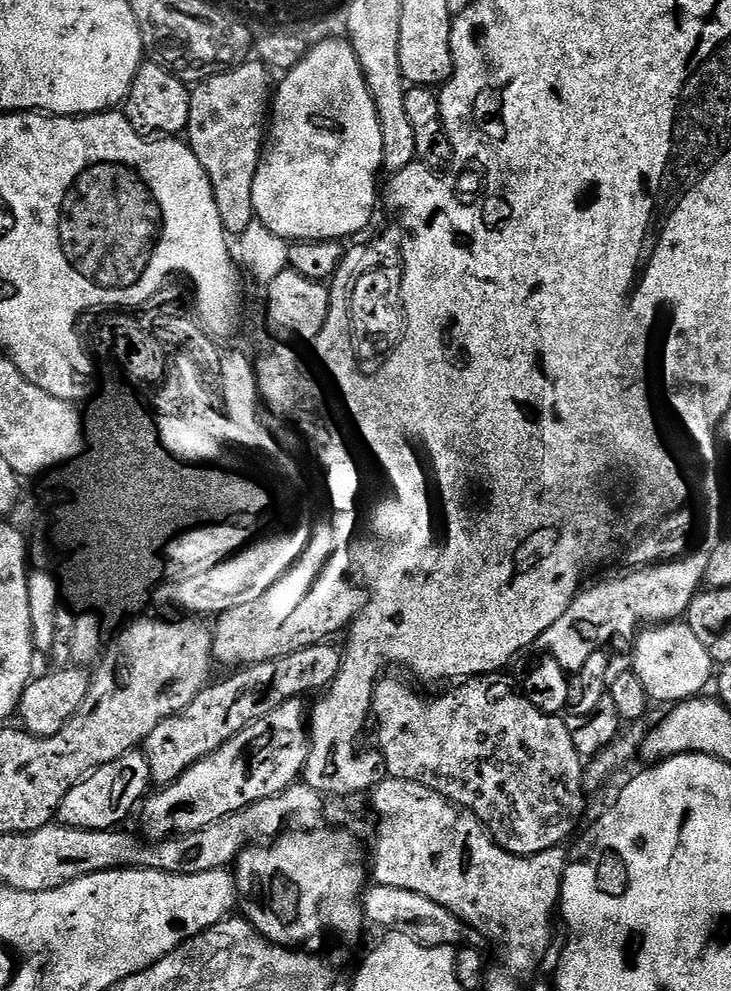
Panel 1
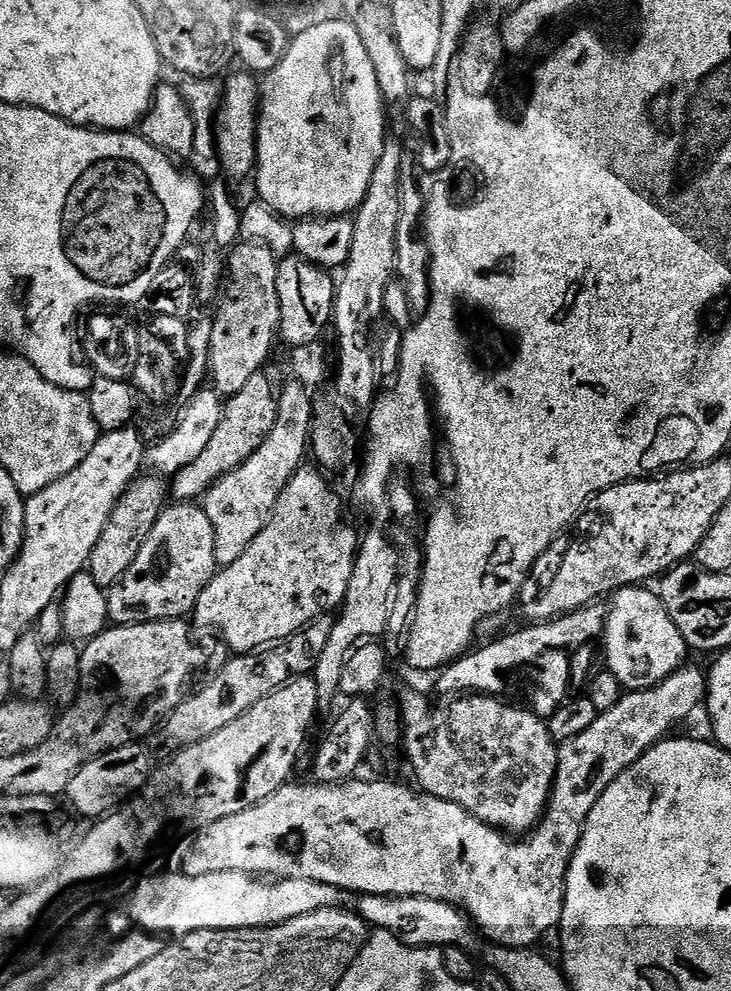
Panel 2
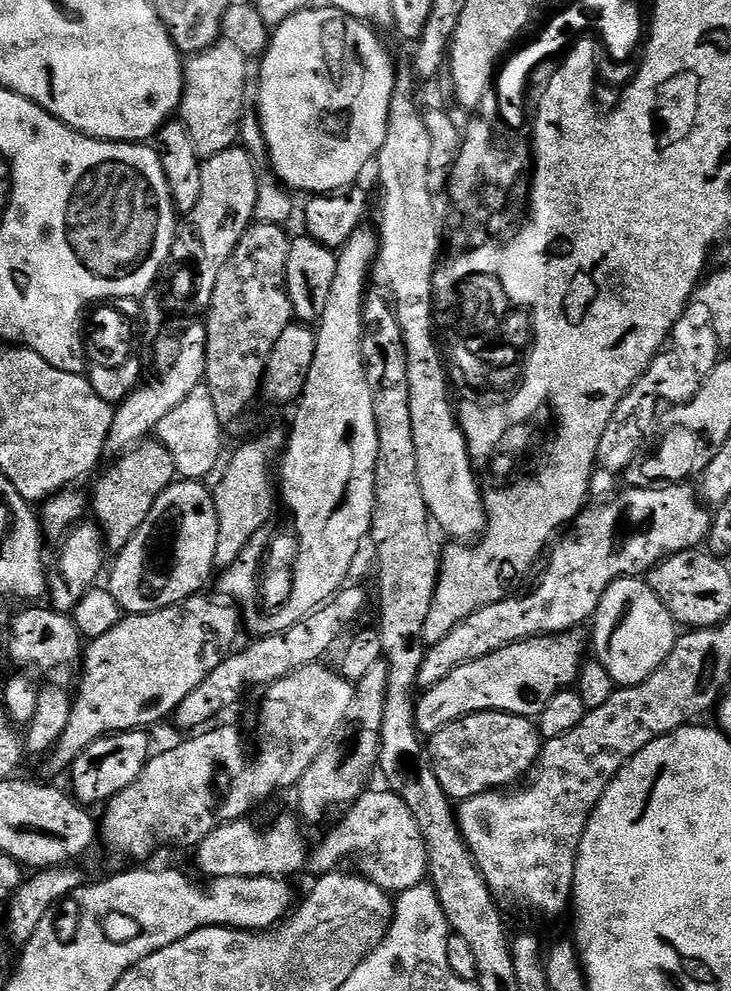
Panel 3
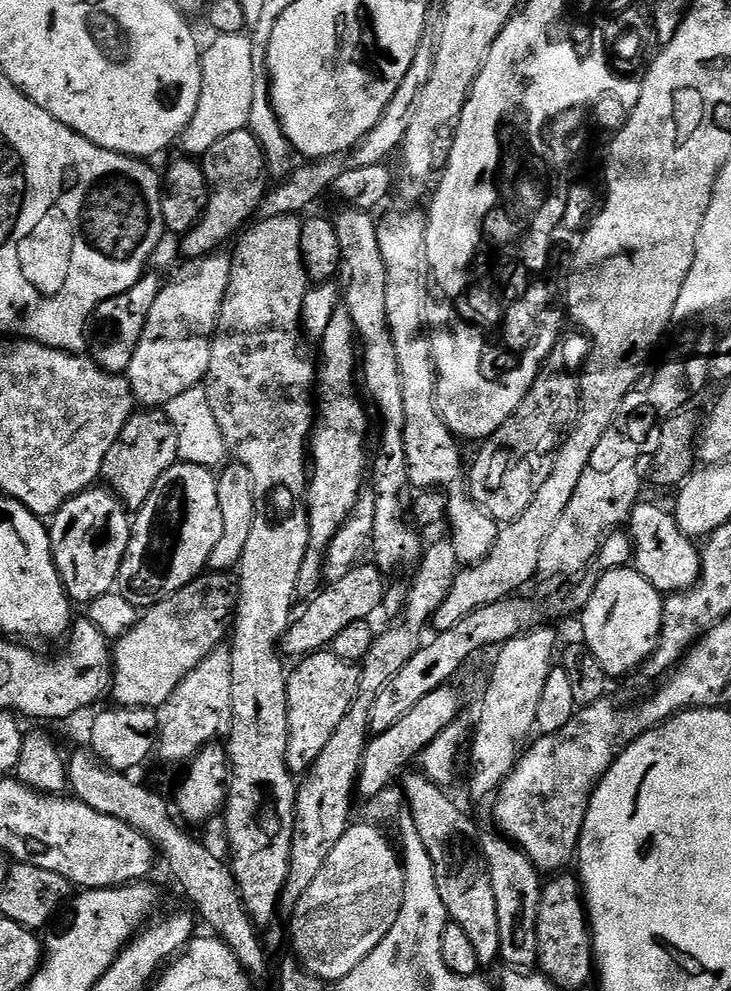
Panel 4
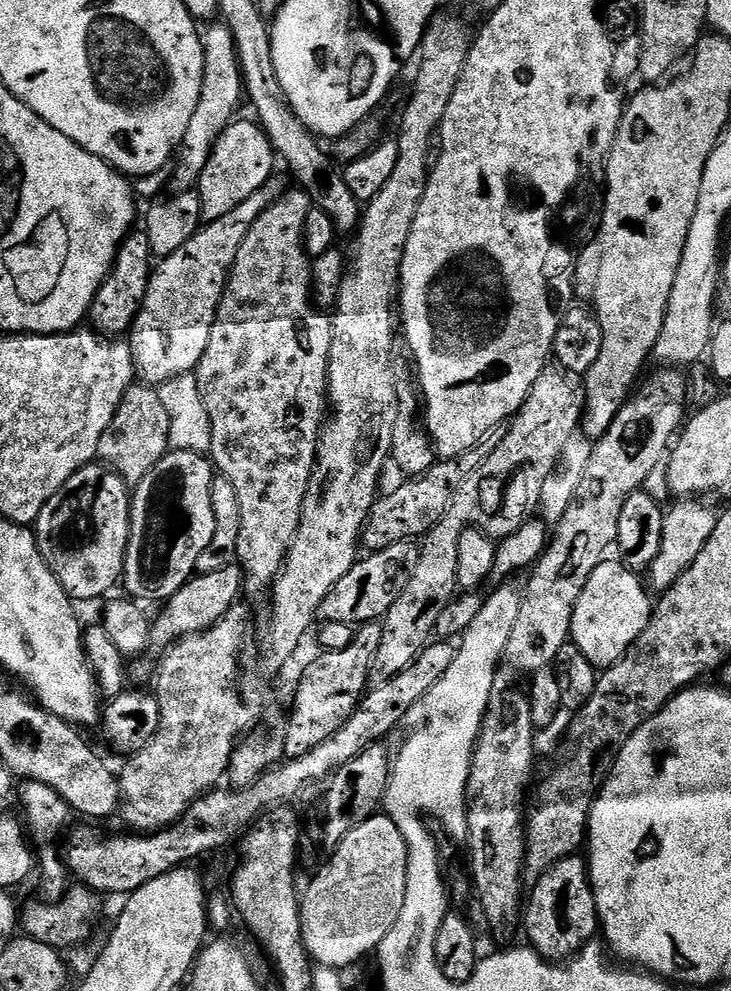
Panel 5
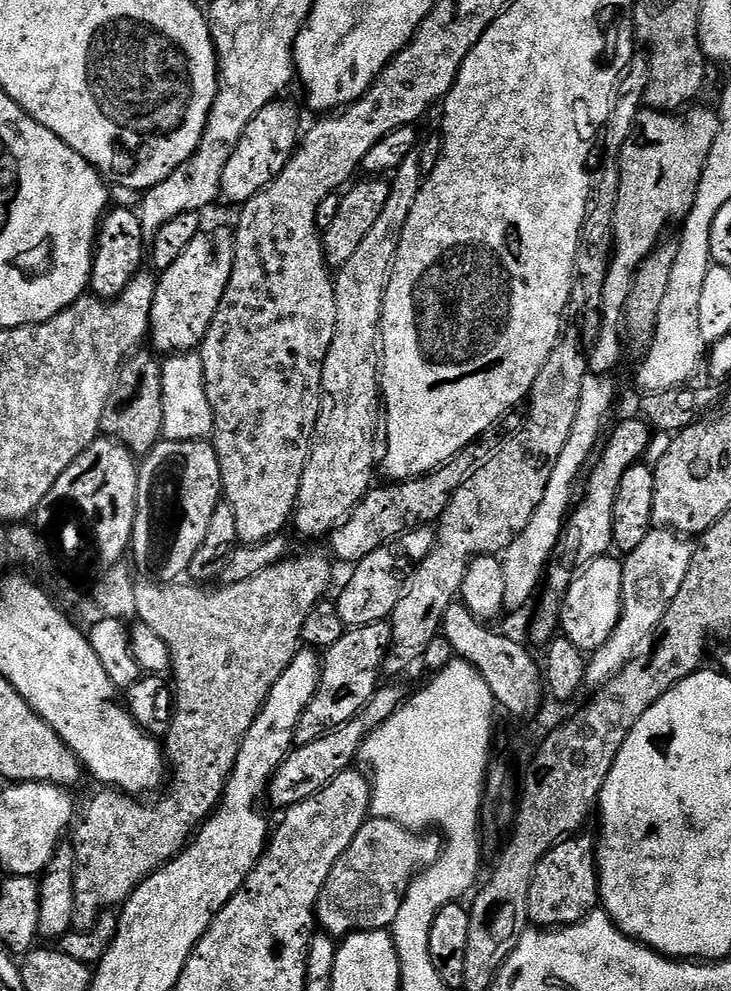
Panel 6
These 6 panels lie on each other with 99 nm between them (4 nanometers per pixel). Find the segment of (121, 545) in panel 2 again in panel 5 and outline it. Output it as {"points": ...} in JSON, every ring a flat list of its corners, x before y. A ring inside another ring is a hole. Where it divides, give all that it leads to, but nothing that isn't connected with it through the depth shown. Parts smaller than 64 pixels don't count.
{"points":[[136,382,123,395,110,426,98,444,97,457,119,473,129,487,135,488,170,450,169,434,170,416,159,391,151,385]]}

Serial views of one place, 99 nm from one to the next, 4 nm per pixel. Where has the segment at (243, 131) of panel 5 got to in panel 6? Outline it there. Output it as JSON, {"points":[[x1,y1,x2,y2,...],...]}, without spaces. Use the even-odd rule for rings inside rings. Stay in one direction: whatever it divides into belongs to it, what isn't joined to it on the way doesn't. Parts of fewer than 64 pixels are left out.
{"points":[[273,102,262,106,258,114,246,126,246,134,238,142,234,154,226,162,226,170,222,170,222,182,220,183,220,195,226,201,243,206,254,194,258,194,282,170,288,161,292,159,292,153,298,147,298,141,302,136,300,128,300,116,296,113,296,108,292,104,280,104]]}

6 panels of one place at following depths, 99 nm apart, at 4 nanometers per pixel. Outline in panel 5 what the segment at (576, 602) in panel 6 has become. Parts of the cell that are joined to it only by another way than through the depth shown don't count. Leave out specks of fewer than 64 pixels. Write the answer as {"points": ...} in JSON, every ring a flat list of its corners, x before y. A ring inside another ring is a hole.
{"points":[[605,559,596,567,594,574,590,574,574,606,572,619,571,643,576,644,586,658,590,658,597,670,609,668,626,655,630,646,646,630,654,607,653,597,648,597,649,589,645,581,627,564,612,559]]}

